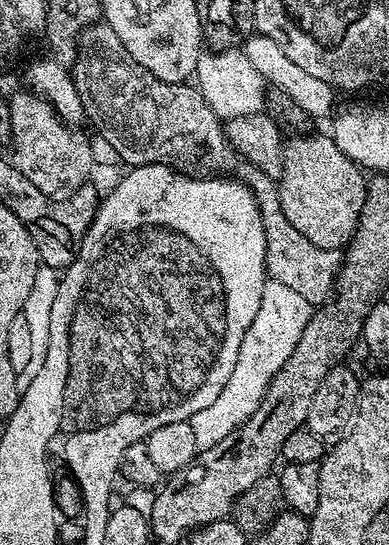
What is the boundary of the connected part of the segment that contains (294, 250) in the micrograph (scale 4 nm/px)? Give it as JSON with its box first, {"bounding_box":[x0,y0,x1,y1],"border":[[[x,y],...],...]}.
{"bounding_box":[240,167,343,306],"border":[[[247,167],[245,171],[241,173],[240,179],[258,200],[260,218],[264,222],[267,277],[296,290],[296,294],[301,294],[311,306],[325,304],[333,293],[334,281],[338,279],[343,253],[337,248],[321,248],[308,242],[308,238],[304,238],[304,234],[300,234],[300,230],[296,230],[296,226],[292,226],[292,222],[284,218],[276,181],[252,167]]]}

